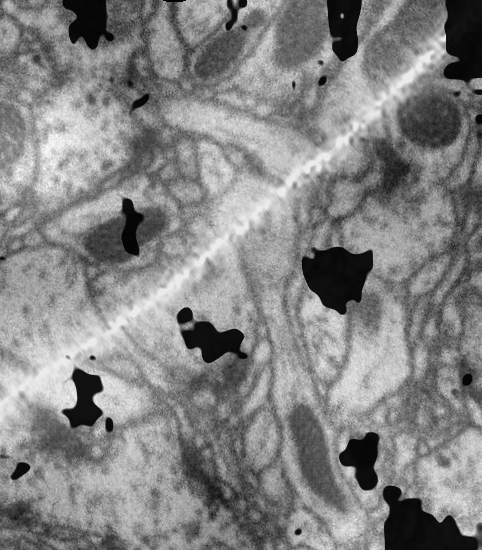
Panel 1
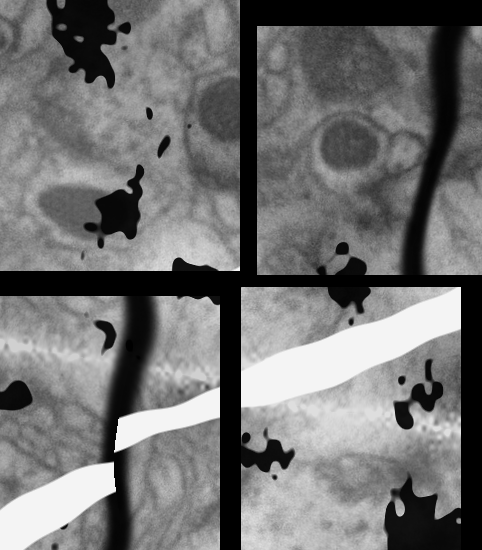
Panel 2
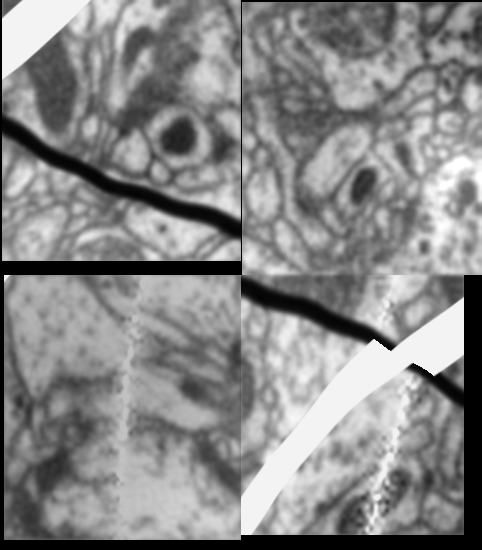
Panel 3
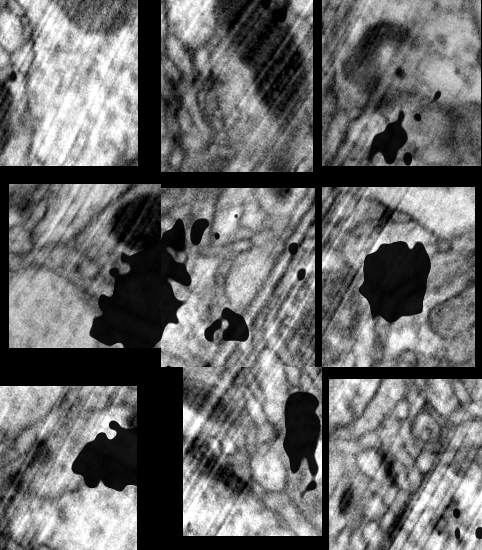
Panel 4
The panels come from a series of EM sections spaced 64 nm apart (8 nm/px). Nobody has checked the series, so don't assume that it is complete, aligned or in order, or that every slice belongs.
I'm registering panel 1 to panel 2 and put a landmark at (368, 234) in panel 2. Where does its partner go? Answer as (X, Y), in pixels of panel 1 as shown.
(406, 214)

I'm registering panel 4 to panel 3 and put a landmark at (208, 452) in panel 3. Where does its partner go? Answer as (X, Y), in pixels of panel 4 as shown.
(199, 450)

